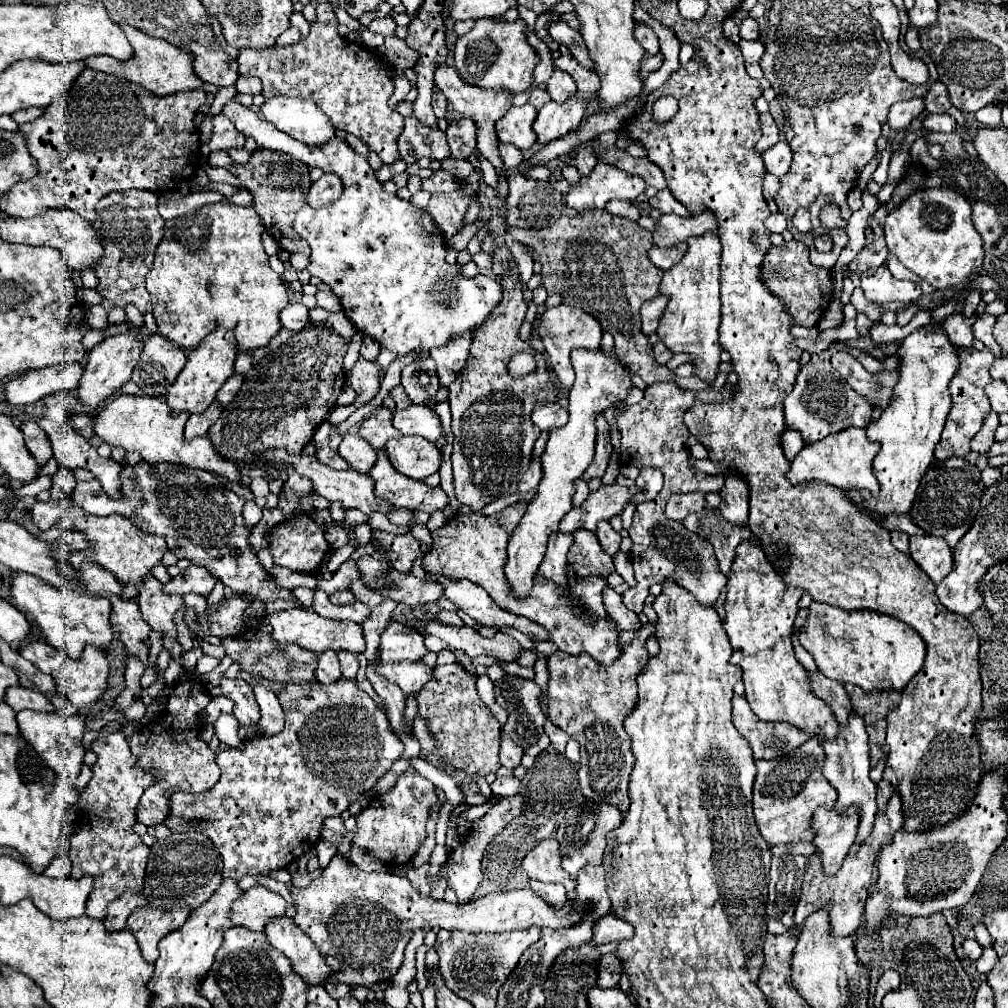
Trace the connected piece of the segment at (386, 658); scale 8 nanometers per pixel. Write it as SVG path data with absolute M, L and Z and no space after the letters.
M391 621L381 633L381 661L383 663L399 663L399 661L419 661L427 647L423 643L423 635L409 625Z

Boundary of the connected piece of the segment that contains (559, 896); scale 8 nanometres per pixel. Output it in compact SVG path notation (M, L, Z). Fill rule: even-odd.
M541 883L541 897L543 897L551 907L563 907L563 905L567 903L567 893L565 893L565 887L561 887L561 885Z

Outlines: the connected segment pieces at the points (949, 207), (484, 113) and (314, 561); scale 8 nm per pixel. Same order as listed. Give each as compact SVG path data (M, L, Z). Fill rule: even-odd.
M923 189L909 195L893 213L889 213L885 241L889 253L933 289L967 285L983 263L983 243L973 227L971 205L953 189ZM935 211L945 211L949 215L947 227L937 229Z
M439 65L437 71L435 71L435 85L445 93L445 97L449 99L451 107L461 113L463 117L469 117L475 121L477 125L477 149L493 163L493 167L497 169L499 173L499 181L501 181L501 187L499 187L499 195L501 199L505 199L507 195L507 183L505 183L505 167L501 163L501 157L499 157L499 151L497 151L497 135L495 135L495 121L501 119L507 109L511 107L511 101L513 101L513 95L509 95L509 91L485 91L485 87L473 87L465 81L459 79L457 71L451 67L451 65Z
M307 513L293 515L283 523L279 523L277 527L273 527L267 535L267 541L269 541L267 549L271 551L275 565L283 565L291 571L303 571L303 573L315 573L323 565L323 559L329 551L325 531Z

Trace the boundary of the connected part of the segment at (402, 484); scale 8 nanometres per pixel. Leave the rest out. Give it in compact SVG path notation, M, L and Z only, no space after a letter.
M379 451L377 463L369 475L375 481L375 495L393 503L397 509L433 513L447 505L447 495L441 487L429 487L423 481L397 473L385 451Z

